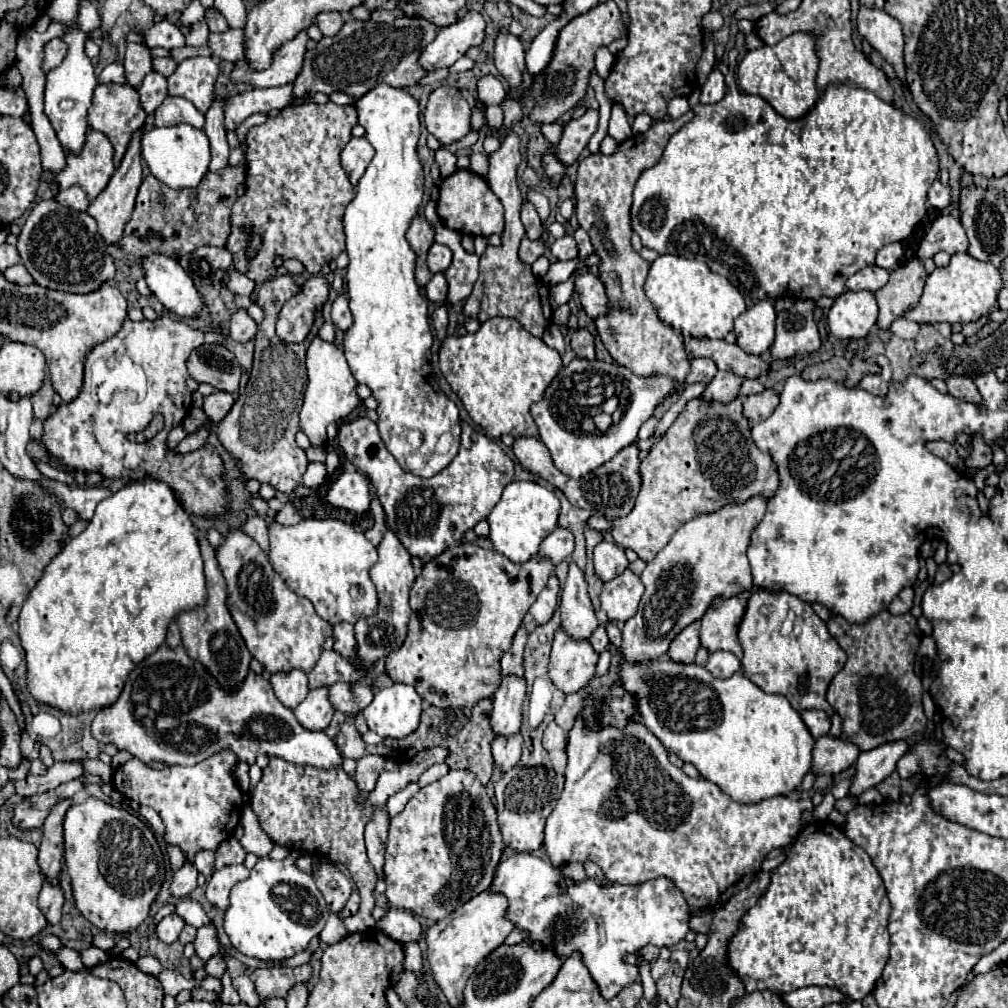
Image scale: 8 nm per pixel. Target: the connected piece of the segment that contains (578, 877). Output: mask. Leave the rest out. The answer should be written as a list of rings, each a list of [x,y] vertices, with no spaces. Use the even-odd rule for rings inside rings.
[[[570,861],[570,863],[562,865],[560,869],[562,869],[562,875],[568,877],[568,879],[574,879],[574,881],[582,881],[582,879],[586,879],[584,867],[582,867],[578,861]]]

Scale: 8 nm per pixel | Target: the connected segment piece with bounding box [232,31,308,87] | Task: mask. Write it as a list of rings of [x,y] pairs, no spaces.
[[[300,31],[292,41],[284,43],[276,53],[274,61],[266,71],[252,71],[246,61],[238,61],[232,71],[232,81],[236,83],[252,83],[254,87],[280,87],[292,83],[298,77],[306,53],[308,35]]]

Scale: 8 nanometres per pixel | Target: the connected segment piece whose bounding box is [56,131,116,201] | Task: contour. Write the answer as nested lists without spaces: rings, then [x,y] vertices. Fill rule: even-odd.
[[[88,131],[82,153],[78,157],[66,155],[68,167],[58,173],[58,187],[68,189],[72,185],[80,185],[88,193],[90,201],[96,199],[116,171],[112,155],[114,149],[108,137],[98,131]]]

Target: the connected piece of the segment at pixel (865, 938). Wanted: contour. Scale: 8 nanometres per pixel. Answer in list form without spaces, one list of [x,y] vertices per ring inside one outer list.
[[[812,821],[790,845],[786,861],[772,871],[766,893],[742,915],[740,927],[726,947],[728,965],[742,979],[746,991],[770,989],[786,995],[802,987],[826,985],[860,1001],[874,989],[888,961],[888,915],[890,901],[868,853],[854,845],[832,821]]]

